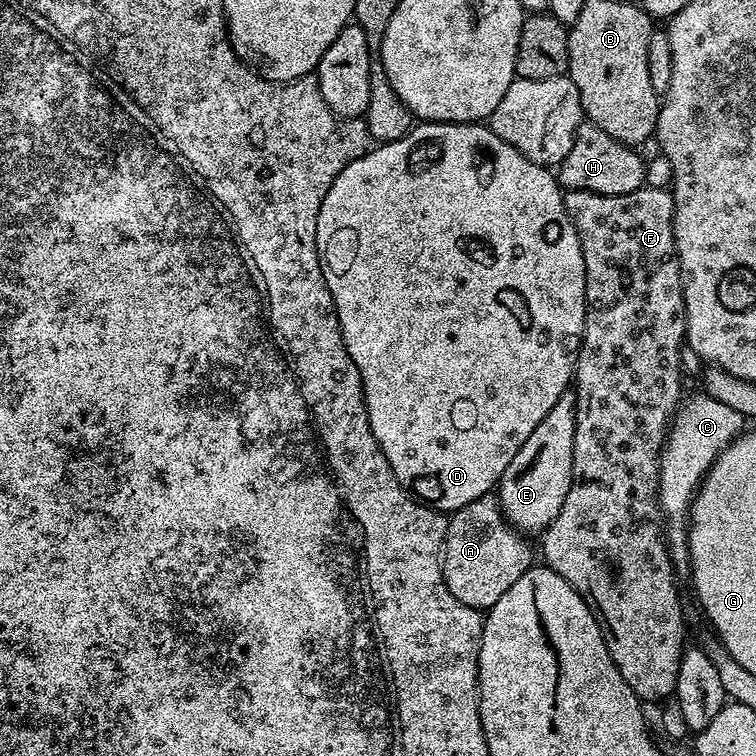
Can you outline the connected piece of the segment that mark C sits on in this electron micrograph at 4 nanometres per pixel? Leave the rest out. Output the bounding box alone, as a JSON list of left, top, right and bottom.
[660,394,746,586]

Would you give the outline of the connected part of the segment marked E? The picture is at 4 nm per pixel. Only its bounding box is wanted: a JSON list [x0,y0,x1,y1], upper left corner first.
[498,391,576,534]

